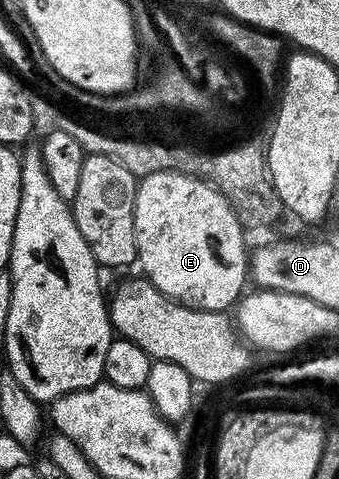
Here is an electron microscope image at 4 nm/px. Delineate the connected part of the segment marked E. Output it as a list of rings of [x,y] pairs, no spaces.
[[[157,171],[148,177],[138,178],[135,186],[135,234],[137,235],[137,251],[139,252],[138,268],[143,268],[141,270],[142,276],[151,281],[153,287],[157,287],[157,291],[161,291],[166,297],[172,297],[174,301],[179,301],[191,309],[221,313],[230,310],[230,305],[232,304],[232,308],[244,296],[243,284],[248,284],[249,281],[249,245],[243,242],[245,230],[243,224],[237,219],[233,207],[225,199],[225,195],[221,195],[221,191],[213,188],[208,181],[202,181],[200,177],[190,177],[187,173],[174,173],[173,171]]]

